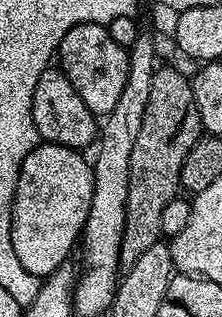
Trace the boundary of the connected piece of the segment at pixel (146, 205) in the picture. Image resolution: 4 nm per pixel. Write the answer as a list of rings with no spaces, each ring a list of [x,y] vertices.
[[[160,65],[153,76],[149,104],[145,104],[145,116],[141,120],[141,132],[137,132],[137,144],[133,144],[133,156],[129,156],[129,188],[125,232],[119,253],[120,267],[137,264],[138,258],[164,237],[161,216],[165,212],[165,204],[172,202],[180,193],[179,173],[185,164],[185,156],[193,152],[204,134],[191,78],[171,66]]]

